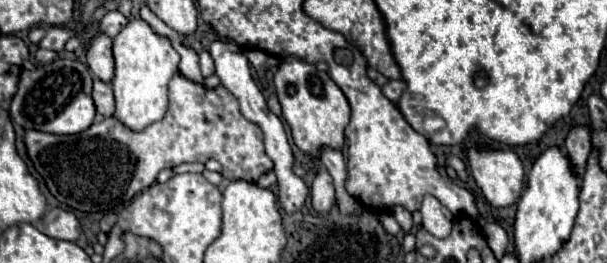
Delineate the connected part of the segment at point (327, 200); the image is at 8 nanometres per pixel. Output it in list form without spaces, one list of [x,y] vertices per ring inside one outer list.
[[[321,168],[311,186],[311,202],[317,212],[327,212],[335,204],[335,186],[331,182],[331,174]]]

